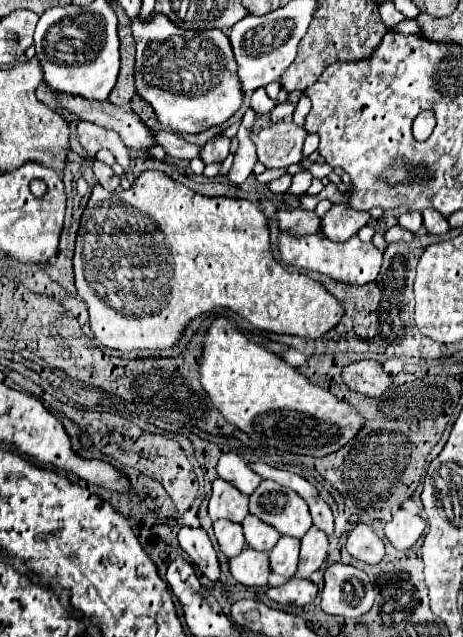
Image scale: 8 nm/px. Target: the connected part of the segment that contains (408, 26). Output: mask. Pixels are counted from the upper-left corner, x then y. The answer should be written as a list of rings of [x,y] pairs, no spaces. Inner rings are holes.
[[[402,21],[402,23],[398,23],[392,31],[410,33],[410,35],[418,35],[418,37],[422,37],[422,29],[418,27],[418,23],[416,23],[416,21]]]

